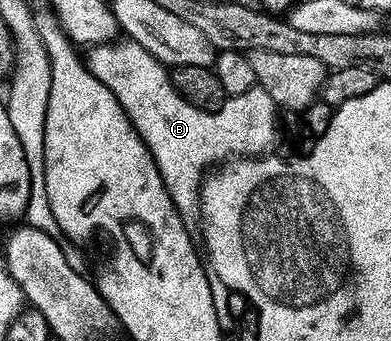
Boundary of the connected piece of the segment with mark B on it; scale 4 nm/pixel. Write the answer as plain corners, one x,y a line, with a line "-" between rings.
117,39
114,41
109,41
107,45
91,46
91,48
87,50
87,53
86,64
89,72
95,75
106,87
110,87
110,91
114,95
114,99
118,99
118,103
124,108
124,113
130,119
130,123
138,131
140,138
142,138
146,143
146,147
150,151
150,155
158,167
158,171
162,175
162,183
166,187
166,191
170,195
170,199
174,203
174,207
180,212
180,216
185,219
191,219
191,217
195,218
197,214
199,214
200,186
209,170
211,170
213,167
219,166
221,163
227,162
232,158
239,159
241,157
254,157
257,155
267,154
269,150
271,150
268,148
270,148
271,145
276,141
276,133
278,137
278,108
274,99
272,99
264,89
253,87
246,91
242,91
241,94
236,96
229,96
227,100
225,100
224,106
222,106
221,109
215,109
215,111
211,113
210,111
199,109
198,107
194,107
192,104
190,104
189,101
174,87
171,72
169,72
166,66
158,59
154,59
154,55
150,55
136,41

